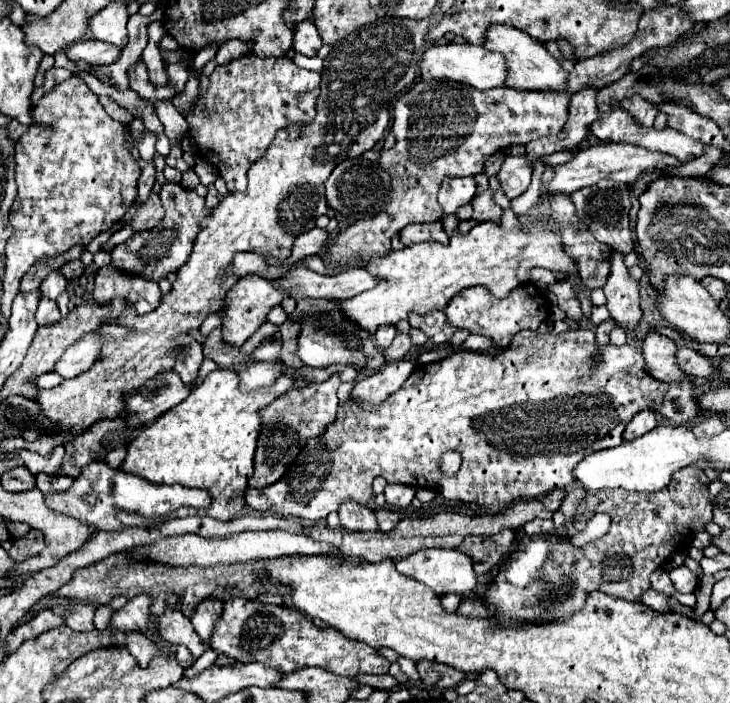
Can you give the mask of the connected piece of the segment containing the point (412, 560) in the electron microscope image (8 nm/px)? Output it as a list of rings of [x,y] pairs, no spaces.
[[[441,548],[419,550],[419,552],[399,560],[397,570],[401,574],[407,574],[409,578],[429,586],[437,596],[457,594],[457,596],[465,598],[465,596],[473,596],[475,588],[477,588],[477,574],[473,570],[471,558],[467,554],[463,554],[463,552],[457,552],[457,550],[441,550]]]

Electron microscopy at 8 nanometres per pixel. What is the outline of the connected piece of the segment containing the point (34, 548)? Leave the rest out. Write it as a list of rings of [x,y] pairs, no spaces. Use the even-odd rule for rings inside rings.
[[[31,530],[31,532],[27,532],[23,538],[13,540],[13,546],[11,546],[11,550],[9,550],[9,558],[13,558],[15,562],[23,562],[23,560],[35,556],[37,552],[41,552],[43,546],[45,546],[45,544],[43,544],[41,534],[39,534],[37,530]]]

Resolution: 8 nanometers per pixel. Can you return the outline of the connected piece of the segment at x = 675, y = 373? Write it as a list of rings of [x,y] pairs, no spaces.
[[[649,332],[643,342],[643,356],[645,356],[645,370],[661,380],[661,382],[683,382],[693,380],[691,374],[685,370],[679,370],[679,364],[675,362],[677,346],[671,338],[661,336],[657,332]]]

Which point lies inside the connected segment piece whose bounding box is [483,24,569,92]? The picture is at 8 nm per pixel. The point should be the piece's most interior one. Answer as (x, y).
(531, 67)

